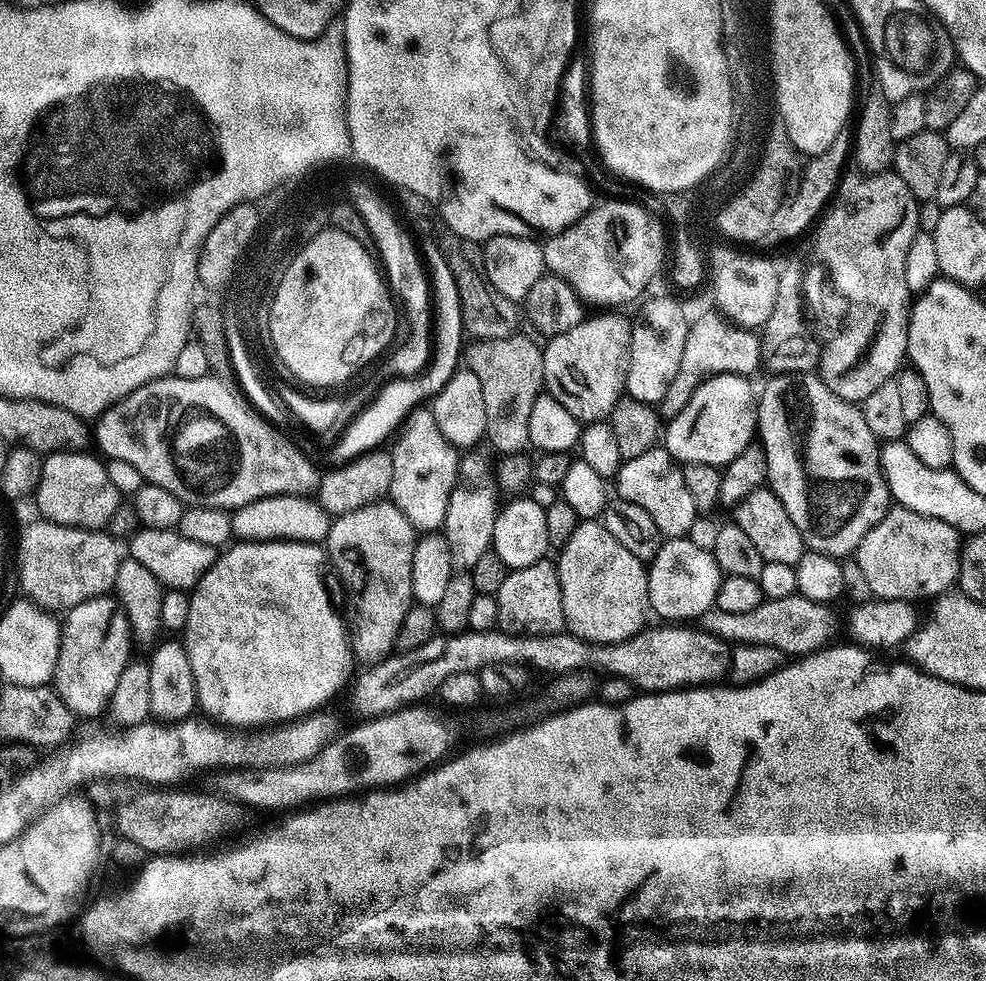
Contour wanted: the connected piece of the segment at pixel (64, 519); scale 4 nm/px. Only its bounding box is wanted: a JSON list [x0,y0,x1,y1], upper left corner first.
[34,451,122,529]

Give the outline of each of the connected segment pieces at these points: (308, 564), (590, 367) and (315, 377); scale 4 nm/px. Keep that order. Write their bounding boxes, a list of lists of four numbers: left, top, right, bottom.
[[182,540,354,730],[543,310,632,422],[269,228,398,388]]

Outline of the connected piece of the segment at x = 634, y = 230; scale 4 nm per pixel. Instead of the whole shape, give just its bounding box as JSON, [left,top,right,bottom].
[543,198,665,306]

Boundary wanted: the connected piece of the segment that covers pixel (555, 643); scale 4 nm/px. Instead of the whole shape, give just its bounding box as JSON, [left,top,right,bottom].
[352,626,732,718]

